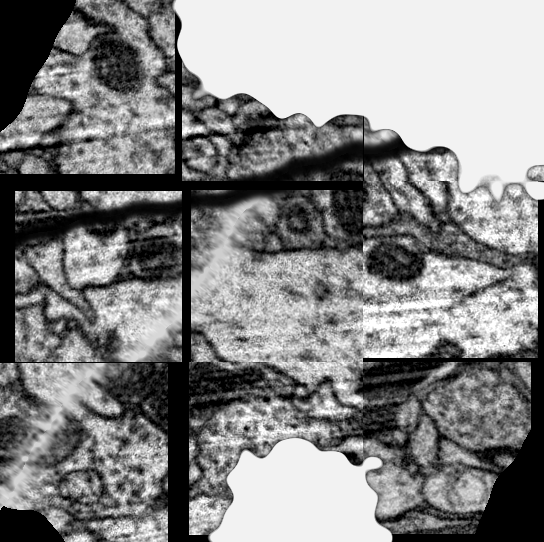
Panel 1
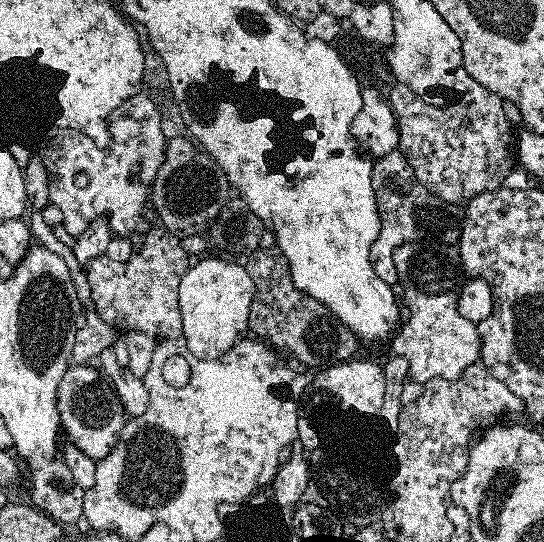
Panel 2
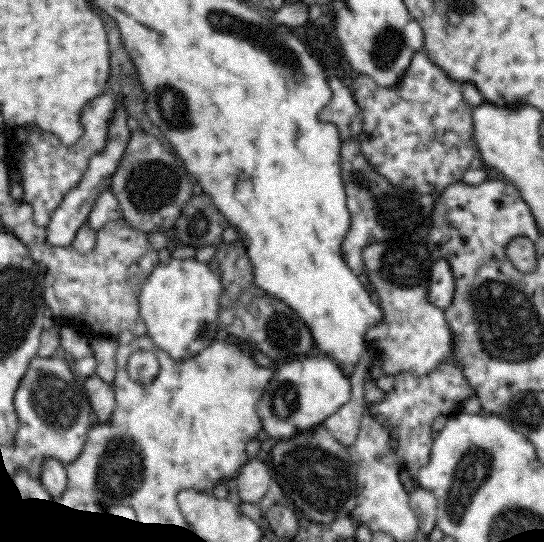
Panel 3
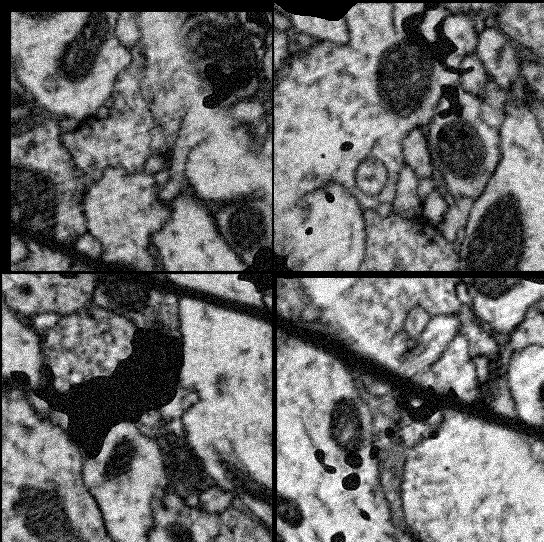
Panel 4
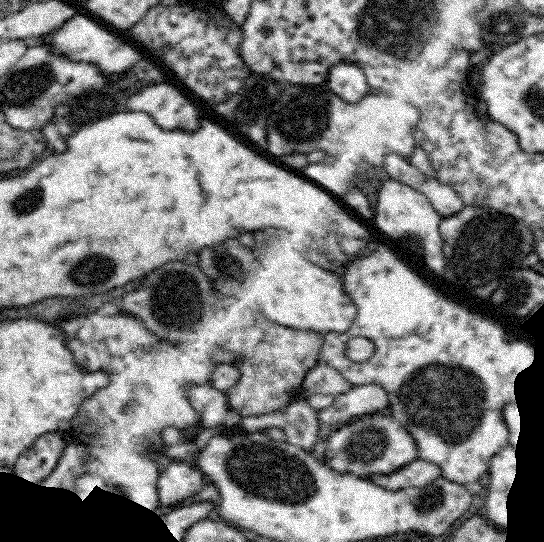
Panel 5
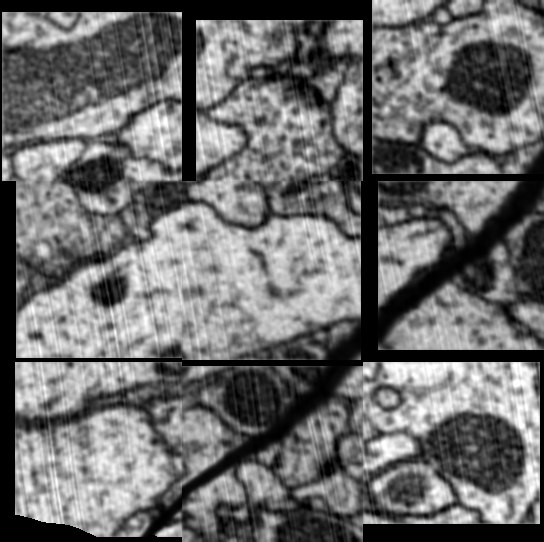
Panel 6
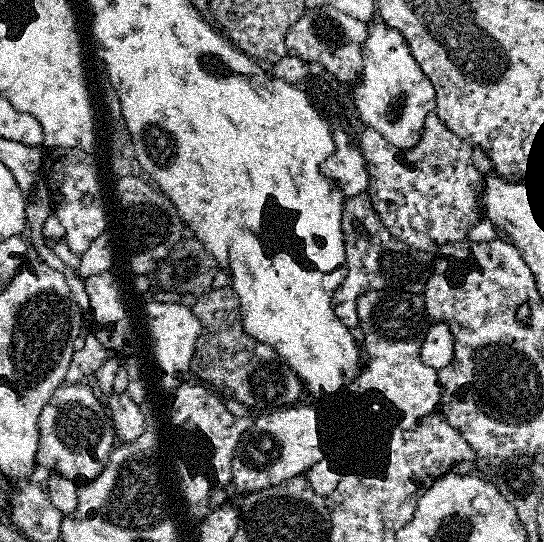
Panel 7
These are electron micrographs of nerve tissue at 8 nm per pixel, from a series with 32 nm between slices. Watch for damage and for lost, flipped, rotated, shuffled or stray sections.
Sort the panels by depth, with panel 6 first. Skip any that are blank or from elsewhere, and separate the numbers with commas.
6, 5, 2, 7, 4, 3, 1

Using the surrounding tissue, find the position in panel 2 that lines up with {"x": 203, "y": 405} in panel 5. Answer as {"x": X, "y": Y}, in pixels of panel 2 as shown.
{"x": 89, "y": 240}

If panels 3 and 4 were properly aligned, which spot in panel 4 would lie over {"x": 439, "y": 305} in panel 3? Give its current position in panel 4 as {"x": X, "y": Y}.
{"x": 89, "y": 240}

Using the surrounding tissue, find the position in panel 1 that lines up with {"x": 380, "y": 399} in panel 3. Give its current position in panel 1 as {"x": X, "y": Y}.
{"x": 50, "y": 310}

